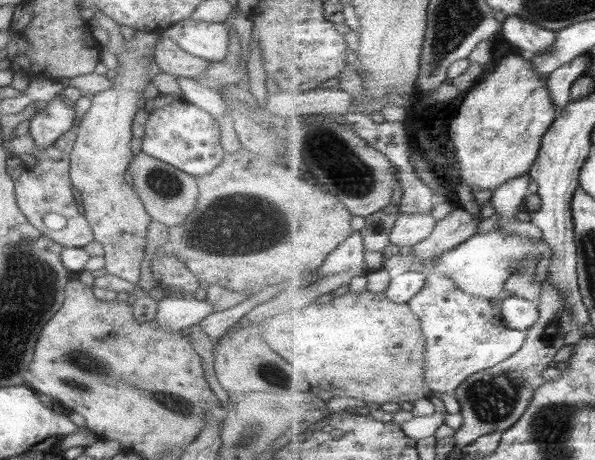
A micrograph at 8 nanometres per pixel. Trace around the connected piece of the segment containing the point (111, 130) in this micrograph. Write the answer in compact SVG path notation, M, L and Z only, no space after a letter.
M136 31L130 39L124 40L120 53L115 56L115 74L118 75L112 78L112 85L107 90L94 93L93 98L90 99L90 107L80 119L72 151L68 154L70 159L68 175L72 186L79 190L81 195L84 219L90 226L93 240L102 246L104 269L107 274L119 277L131 284L139 282L139 266L143 262L147 227L151 220L135 189L127 184L123 174L132 158L129 140L132 138L132 120L139 109L138 100L142 96L143 88L152 82L147 72L153 60L148 57L148 54L150 52L154 54L154 48L160 36L158 31Z

